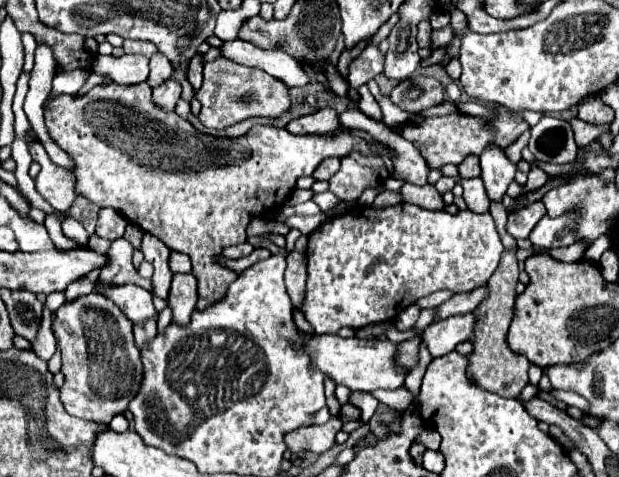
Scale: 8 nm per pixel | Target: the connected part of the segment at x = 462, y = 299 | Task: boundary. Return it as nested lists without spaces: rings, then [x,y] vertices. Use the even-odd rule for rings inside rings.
[[[481,286],[477,290],[471,290],[471,292],[463,292],[463,294],[453,294],[453,298],[449,298],[447,302],[443,302],[439,308],[437,308],[437,316],[435,320],[445,320],[453,314],[467,314],[467,312],[473,312],[485,298],[489,296],[489,288],[487,286]]]

